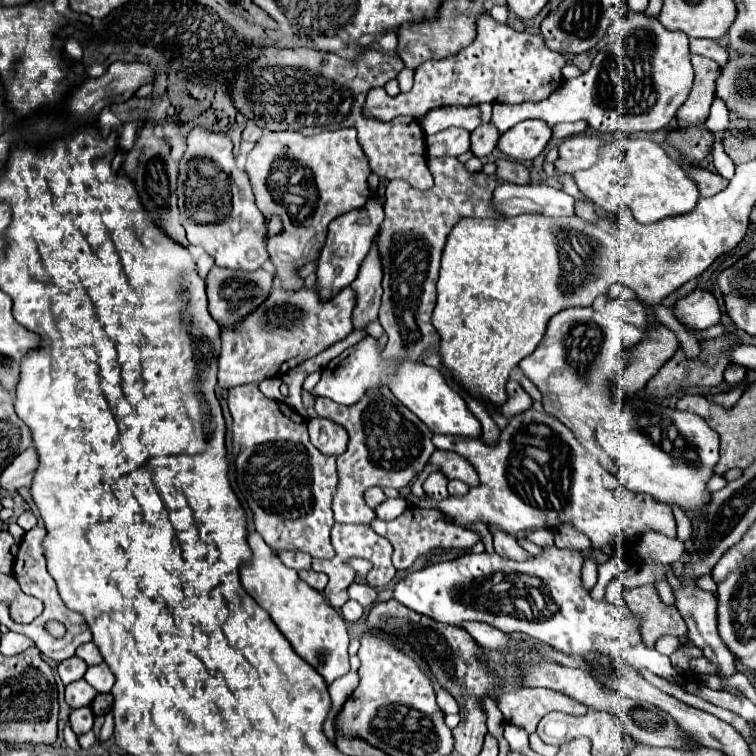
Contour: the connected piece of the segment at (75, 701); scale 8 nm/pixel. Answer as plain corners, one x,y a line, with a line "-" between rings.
78,680
78,682
72,682
66,686
66,702
70,708
88,706
96,694
98,692
90,684
86,684
84,680

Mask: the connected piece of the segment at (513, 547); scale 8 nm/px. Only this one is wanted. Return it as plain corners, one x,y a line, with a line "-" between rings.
492,530
492,538
494,538
494,550
506,558
530,558
530,554
526,550
522,550
516,542
516,536
504,534
504,530

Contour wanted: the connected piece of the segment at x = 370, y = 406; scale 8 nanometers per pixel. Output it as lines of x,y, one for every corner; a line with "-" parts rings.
386,388
370,390
354,406
338,406
326,398
316,400
320,418
340,424
348,436
348,450
338,456
338,488
334,492
334,520
342,524
370,524
376,516
364,502
364,492
370,486
404,488
428,464
430,454
436,450
432,444
434,432
418,420
398,398
388,394

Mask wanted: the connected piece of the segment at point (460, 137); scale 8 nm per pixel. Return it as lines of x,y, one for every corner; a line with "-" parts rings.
446,128
434,136
426,136
426,156
460,156
470,150
470,132
458,128

